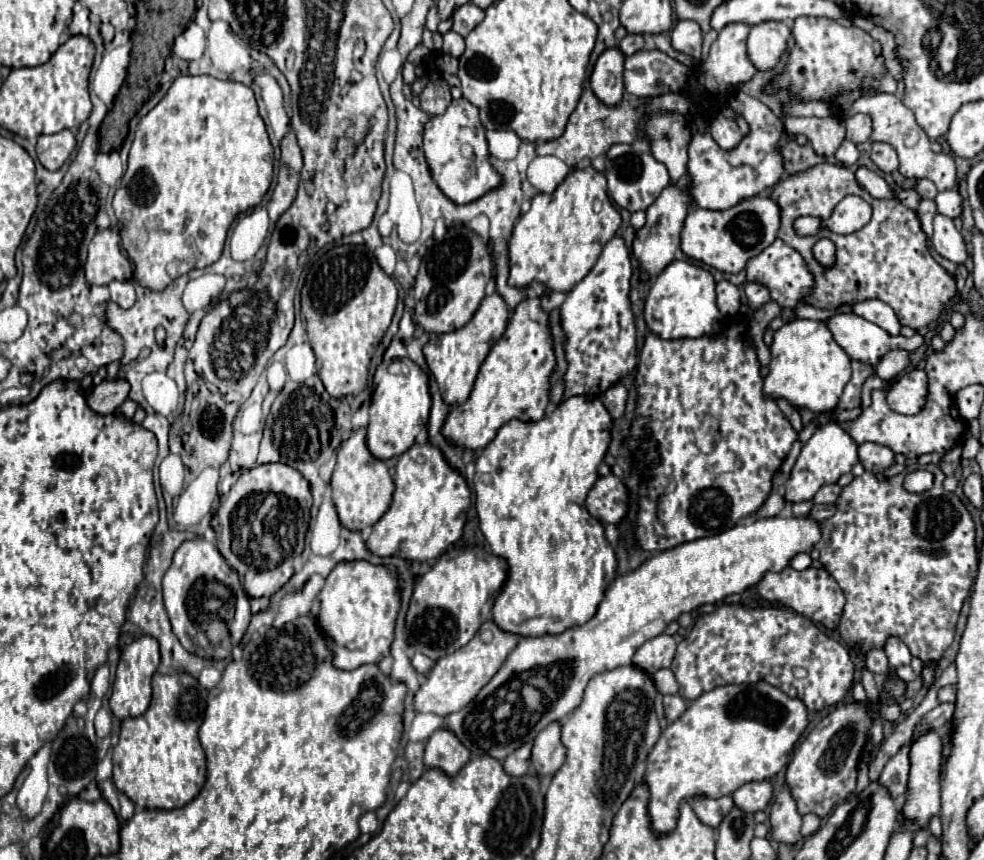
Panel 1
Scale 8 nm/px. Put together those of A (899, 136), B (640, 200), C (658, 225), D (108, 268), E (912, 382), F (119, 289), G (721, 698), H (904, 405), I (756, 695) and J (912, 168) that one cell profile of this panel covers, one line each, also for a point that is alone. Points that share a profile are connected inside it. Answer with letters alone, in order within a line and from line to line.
A J
B
C
D
E H
F
G I

